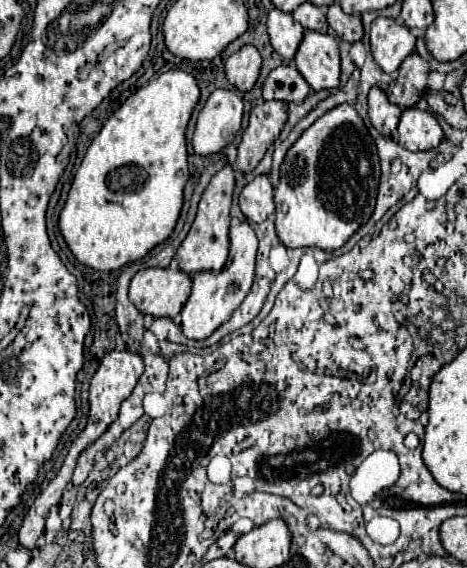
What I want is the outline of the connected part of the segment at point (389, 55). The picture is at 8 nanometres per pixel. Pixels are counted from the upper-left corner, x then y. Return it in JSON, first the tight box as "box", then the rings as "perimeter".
{"box":[370,17,416,75],"perimeter":[[[376,17],[370,31],[370,45],[376,63],[382,71],[394,75],[400,63],[414,51],[416,37],[408,31],[408,27],[400,25],[388,17]]]}

